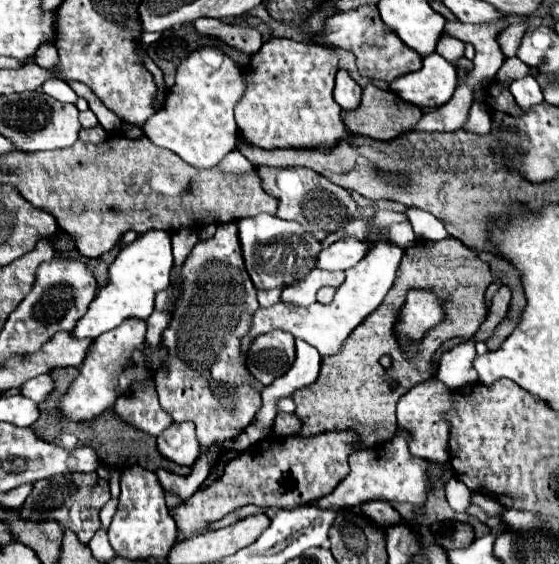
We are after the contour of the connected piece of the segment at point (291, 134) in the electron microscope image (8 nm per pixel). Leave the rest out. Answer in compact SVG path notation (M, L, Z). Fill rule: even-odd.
M270 38L262 44L260 52L256 52L250 64L244 68L246 76L246 94L234 108L236 124L246 138L246 142L260 146L264 150L276 148L304 148L304 150L324 150L328 152L340 136L348 136L344 124L340 120L340 106L332 98L334 76L338 72L338 54L332 48L304 44L288 38Z

